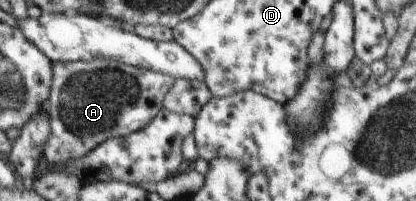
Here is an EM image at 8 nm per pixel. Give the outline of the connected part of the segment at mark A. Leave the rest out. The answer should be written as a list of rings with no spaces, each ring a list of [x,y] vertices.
[[[107,58],[53,62],[53,65],[54,82],[48,111],[52,134],[46,143],[44,155],[49,165],[53,166],[68,165],[71,160],[85,157],[108,139],[128,136],[147,127],[164,108],[165,98],[177,81],[177,77],[169,74]]]

